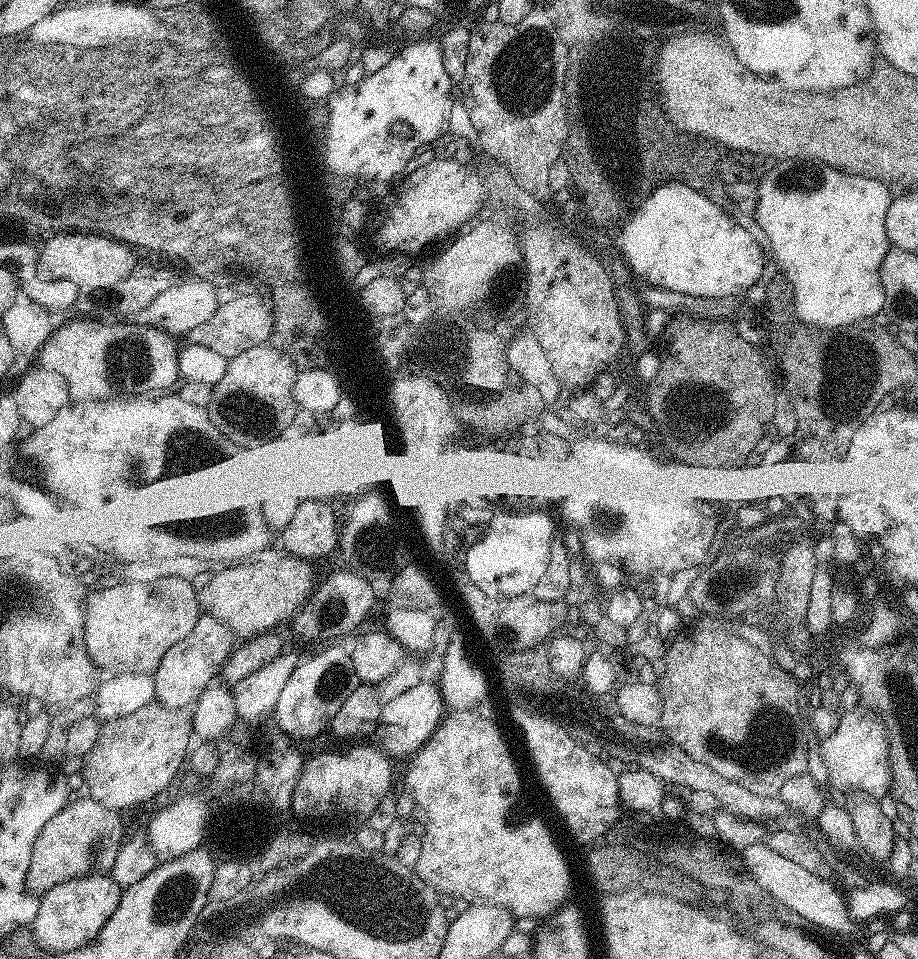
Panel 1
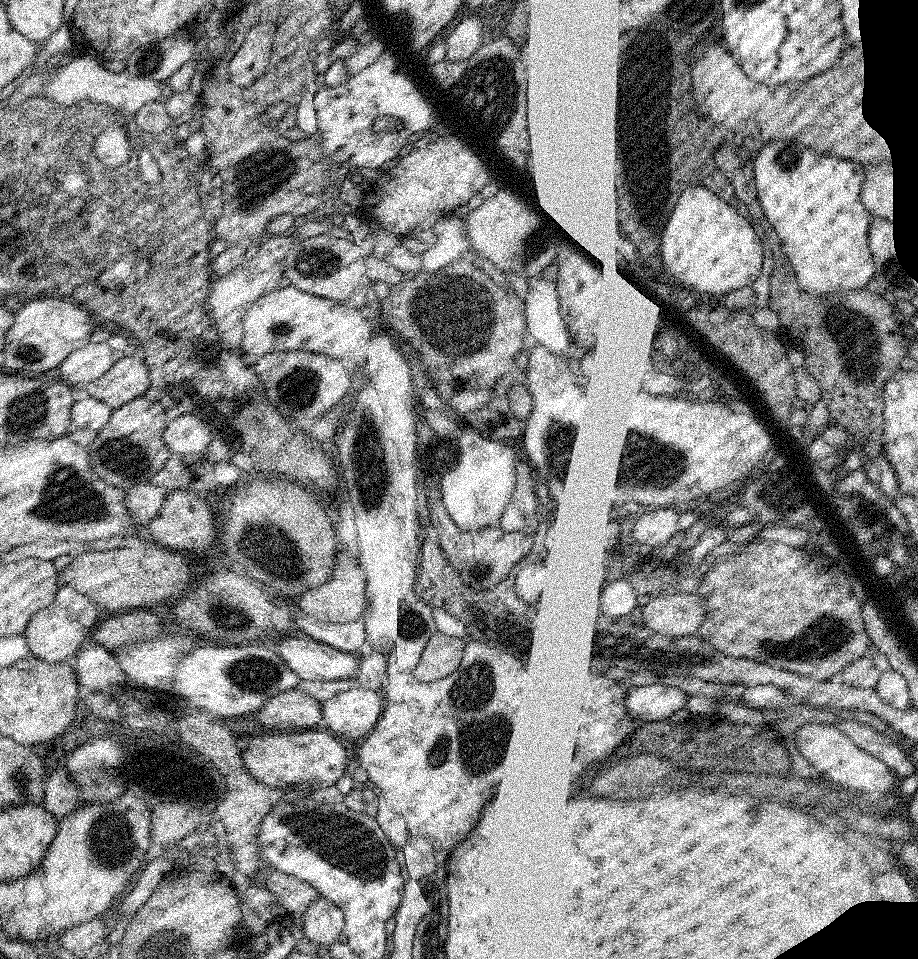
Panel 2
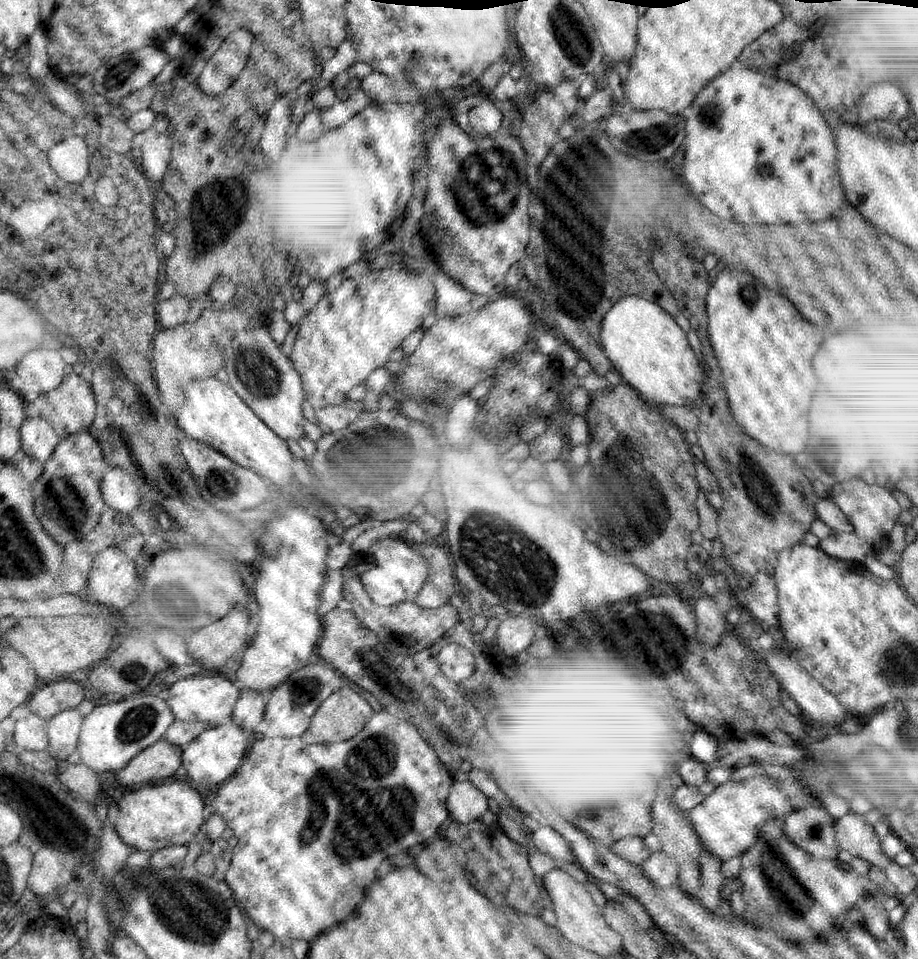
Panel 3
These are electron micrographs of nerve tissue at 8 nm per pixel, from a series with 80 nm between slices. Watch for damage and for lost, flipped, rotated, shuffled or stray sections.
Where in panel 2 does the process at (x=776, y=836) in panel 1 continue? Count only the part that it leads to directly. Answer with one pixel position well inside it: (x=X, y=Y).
(x=870, y=740)

